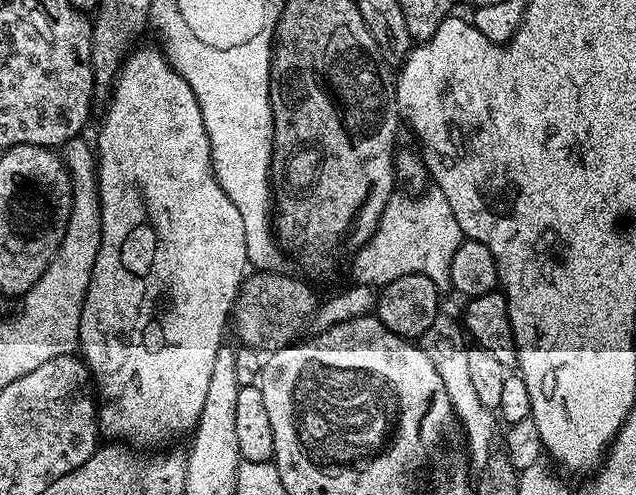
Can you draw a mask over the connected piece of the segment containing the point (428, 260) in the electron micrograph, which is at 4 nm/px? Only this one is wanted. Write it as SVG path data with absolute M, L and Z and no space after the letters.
M425 187L424 191L419 193L418 198L412 194L403 195L393 195L372 236L362 247L356 249L354 253L354 259L356 259L355 283L383 286L394 282L394 278L402 278L406 274L422 274L426 278L430 278L430 282L434 282L437 288L447 289L450 278L450 261L454 258L454 250L458 250L458 246L466 238L464 231L458 226L458 218L454 218L454 210L450 210L450 202L446 202L446 194L442 194L440 188Z

